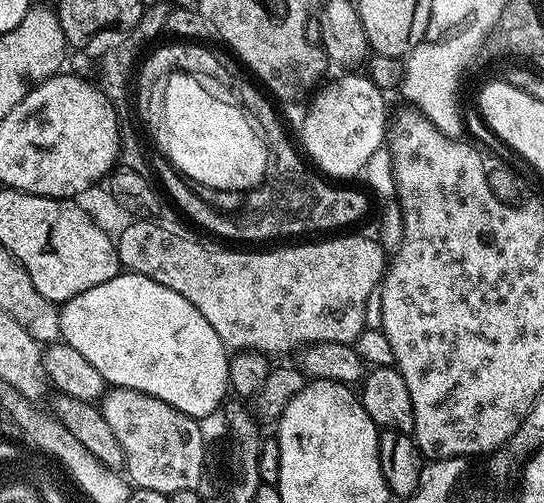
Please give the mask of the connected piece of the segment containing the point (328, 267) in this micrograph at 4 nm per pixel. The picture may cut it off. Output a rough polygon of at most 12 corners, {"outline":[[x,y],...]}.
{"outline":[[130,221],[120,265],[231,350],[351,344],[389,263],[367,236],[206,248]]}

